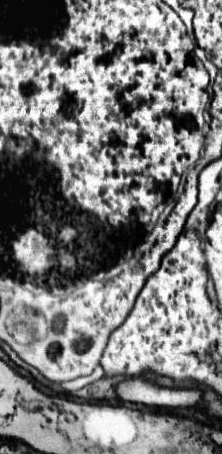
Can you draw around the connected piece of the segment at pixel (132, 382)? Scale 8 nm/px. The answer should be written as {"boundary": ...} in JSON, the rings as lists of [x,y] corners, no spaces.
{"boundary":[[[133,375],[115,385],[117,397],[129,403],[141,403],[149,407],[169,407],[169,409],[185,409],[197,405],[203,397],[201,387],[183,389],[183,387],[161,387],[143,375]]]}

